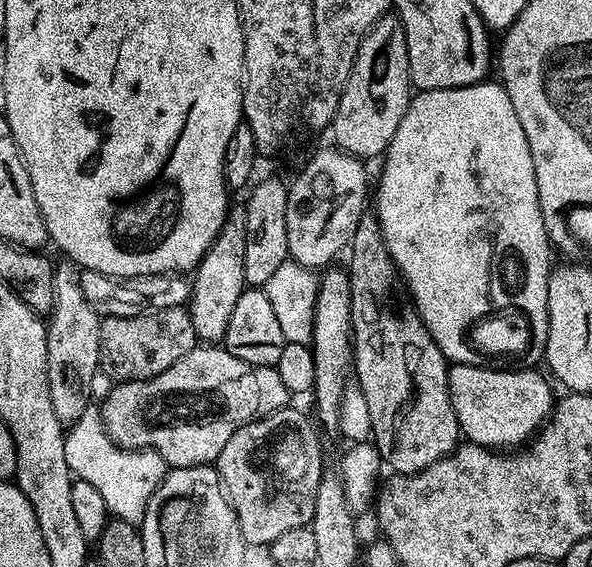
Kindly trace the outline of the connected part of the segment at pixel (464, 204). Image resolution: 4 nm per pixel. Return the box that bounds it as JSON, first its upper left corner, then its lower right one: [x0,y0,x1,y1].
[374,82,554,366]

